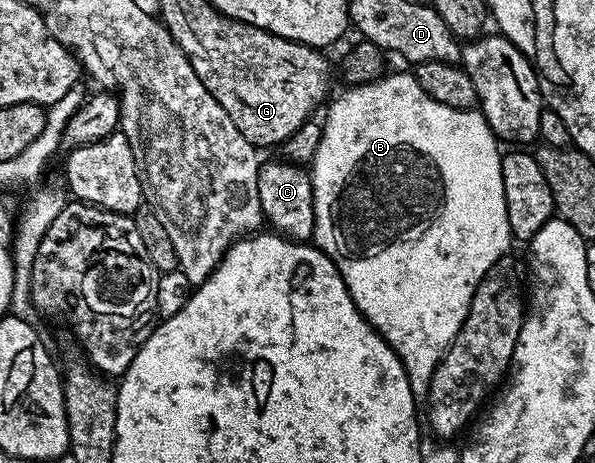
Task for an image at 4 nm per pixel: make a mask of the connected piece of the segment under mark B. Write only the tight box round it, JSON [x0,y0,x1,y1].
[312,72,511,398]

